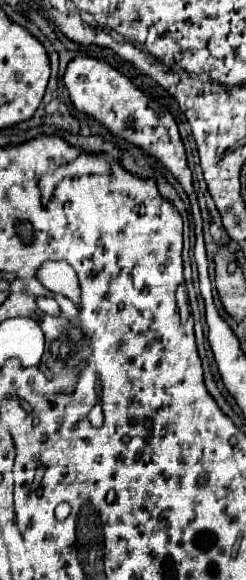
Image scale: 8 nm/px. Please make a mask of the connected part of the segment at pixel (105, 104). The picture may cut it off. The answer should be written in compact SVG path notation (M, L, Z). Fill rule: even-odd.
M78 56L68 64L64 84L70 92L76 110L82 110L84 114L102 122L116 138L128 140L140 146L144 152L156 156L176 176L176 180L184 186L186 192L194 192L192 172L186 164L186 152L176 120L166 108L156 106L156 102L150 102L150 98L146 98L146 94L138 86L134 86L130 78L120 74L104 60Z

